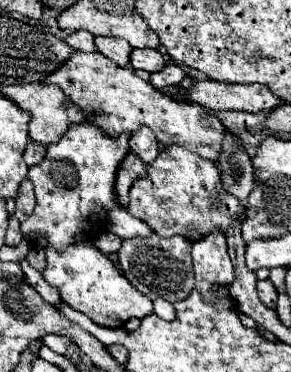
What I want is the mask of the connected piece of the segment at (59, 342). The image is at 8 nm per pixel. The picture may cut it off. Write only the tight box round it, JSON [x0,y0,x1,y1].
[43,336,73,354]

